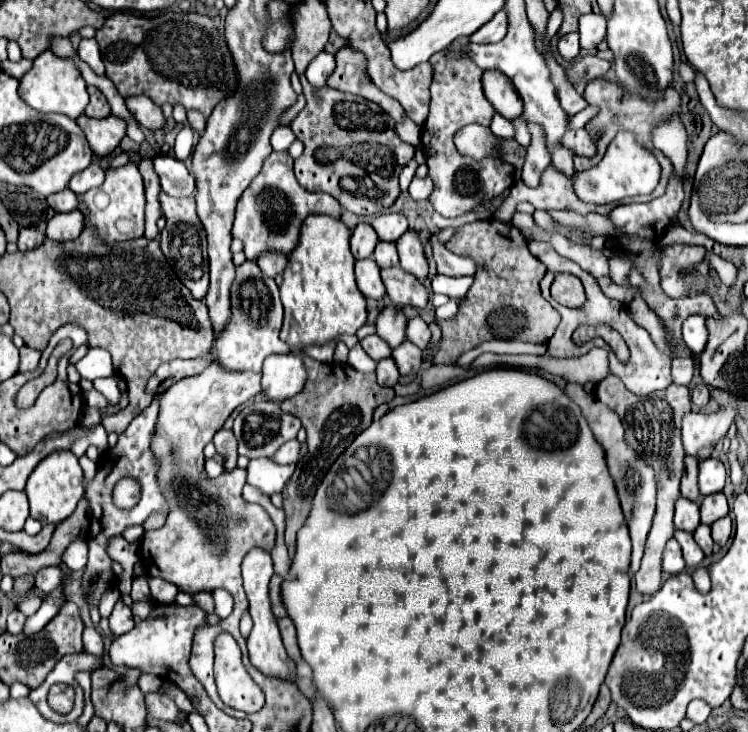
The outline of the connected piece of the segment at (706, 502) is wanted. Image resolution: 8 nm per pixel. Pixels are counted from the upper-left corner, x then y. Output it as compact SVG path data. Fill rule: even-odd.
M723 492L709 494L703 498L703 502L701 502L701 524L711 526L715 520L719 520L727 514L729 514L729 506L727 506L727 498Z

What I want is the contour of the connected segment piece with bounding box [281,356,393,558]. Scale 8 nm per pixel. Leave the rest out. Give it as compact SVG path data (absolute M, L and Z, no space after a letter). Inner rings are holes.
M305 356L303 362L309 376L305 382L305 388L297 396L291 396L289 400L281 402L283 412L297 416L307 430L307 454L303 456L303 462L297 464L293 476L283 488L283 510L287 516L285 544L291 558L295 554L297 532L303 528L311 512L315 490L325 478L325 472L331 468L335 458L355 440L355 436L361 434L371 424L373 410L367 410L367 408L375 408L393 398L391 388L379 386L375 378L369 378L367 382L367 374L357 372L355 368L349 368L349 364L339 364L339 362L327 364L327 362L317 362L309 356ZM319 392L321 392L321 406L319 406Z

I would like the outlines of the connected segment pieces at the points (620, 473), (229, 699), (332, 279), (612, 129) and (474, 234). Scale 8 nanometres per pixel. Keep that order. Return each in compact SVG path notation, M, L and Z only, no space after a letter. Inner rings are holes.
M567 384L565 386L565 394L575 400L579 404L579 408L583 410L589 426L593 428L593 434L595 438L601 442L601 446L605 448L605 456L607 456L607 464L609 464L609 472L615 480L615 486L617 486L617 492L619 492L619 500L621 500L621 506L623 510L627 512L627 526L629 526L629 532L631 532L631 540L633 540L633 562L631 562L631 574L637 572L639 568L639 562L643 558L643 548L645 548L645 540L647 540L647 532L651 528L651 520L653 520L653 514L655 514L655 474L653 474L653 468L647 466L641 456L631 448L627 446L625 442L625 428L619 420L619 416L605 408L605 404L601 404L595 396L587 394L583 390L581 384Z
M225 632L219 634L215 640L215 656L217 656L215 678L221 700L227 706L243 712L259 712L259 708L265 704L265 696L247 674L235 638Z
M325 214L305 218L299 244L289 254L281 284L281 302L285 308L281 340L291 346L291 352L303 350L309 344L325 344L337 334L355 334L365 324L365 296L355 284L355 258L349 250L349 238L351 230L343 220Z
M599 78L599 80L591 80L591 82L587 84L583 96L585 96L585 100L587 100L589 104L599 106L599 116L593 118L593 120L585 126L587 132L591 134L593 142L597 144L597 154L595 154L593 158L579 158L579 156L575 156L575 172L583 172L583 170L589 170L589 168L593 168L595 164L599 164L599 160L603 158L603 154L605 154L609 142L615 138L615 134L617 134L619 130L631 130L631 132L637 136L637 142L639 142L641 146L647 146L647 148L657 156L657 160L659 160L659 164L661 164L661 168L663 168L659 186L655 188L655 192L653 192L651 196L647 196L647 198L643 198L643 200L653 200L653 198L665 194L665 188L667 188L669 176L673 174L673 164L671 164L671 160L669 160L665 154L661 154L661 150L653 148L653 140L651 140L651 138L653 138L653 128L655 128L659 122L663 122L663 120L671 118L673 114L681 112L681 98L679 98L677 90L673 90L673 88L667 90L665 100L663 100L661 104L657 102L657 104L651 106L651 104L647 104L645 100L641 100L641 98L631 96L629 92L625 92L619 84L615 84L615 82L607 82L607 80L603 80L603 78Z
M475 220L465 224L457 236L447 244L447 250L463 256L471 256L477 264L475 282L469 288L459 312L453 320L437 320L443 338L439 350L433 356L433 364L453 364L455 358L487 340L523 340L523 342L547 342L561 316L541 296L539 282L547 268L529 252L527 240L513 224L491 220Z

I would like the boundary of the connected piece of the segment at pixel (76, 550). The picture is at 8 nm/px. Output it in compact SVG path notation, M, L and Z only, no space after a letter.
M71 542L63 554L63 562L69 566L69 570L83 570L87 564L87 542Z

